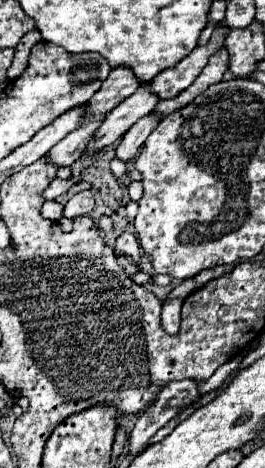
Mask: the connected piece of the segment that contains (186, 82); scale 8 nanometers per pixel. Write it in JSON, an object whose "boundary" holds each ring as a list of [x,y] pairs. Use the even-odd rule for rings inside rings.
{"boundary":[[[218,28],[212,34],[212,40],[208,46],[204,48],[196,48],[192,50],[186,58],[182,58],[176,66],[160,72],[152,82],[150,82],[150,92],[156,94],[160,100],[166,98],[176,98],[182,90],[186,90],[202,72],[202,68],[208,64],[208,58],[224,46],[224,34],[226,28]]]}

